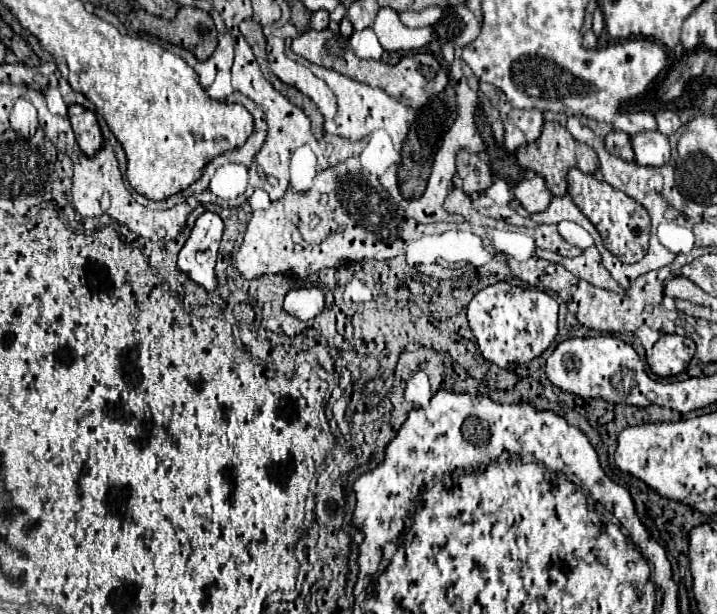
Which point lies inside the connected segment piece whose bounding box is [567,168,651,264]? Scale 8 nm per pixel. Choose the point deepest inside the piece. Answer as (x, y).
(624, 224)

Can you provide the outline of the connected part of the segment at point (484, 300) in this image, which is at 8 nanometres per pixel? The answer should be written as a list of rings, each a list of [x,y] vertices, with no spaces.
[[[497,282],[477,292],[467,316],[481,354],[501,368],[533,360],[549,348],[557,334],[557,300],[541,290],[523,290],[507,282]]]

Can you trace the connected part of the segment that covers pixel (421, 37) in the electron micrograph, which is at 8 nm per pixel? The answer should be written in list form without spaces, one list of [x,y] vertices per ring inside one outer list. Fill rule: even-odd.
[[[381,8],[373,30],[381,42],[381,46],[389,52],[393,50],[419,50],[433,40],[435,30],[427,28],[407,28],[399,22],[399,16],[391,8]]]

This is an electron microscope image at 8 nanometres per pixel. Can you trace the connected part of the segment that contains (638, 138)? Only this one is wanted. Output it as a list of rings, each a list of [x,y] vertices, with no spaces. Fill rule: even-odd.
[[[657,130],[635,134],[629,140],[635,152],[635,162],[639,166],[663,166],[669,162],[669,156],[671,156],[669,140]]]

